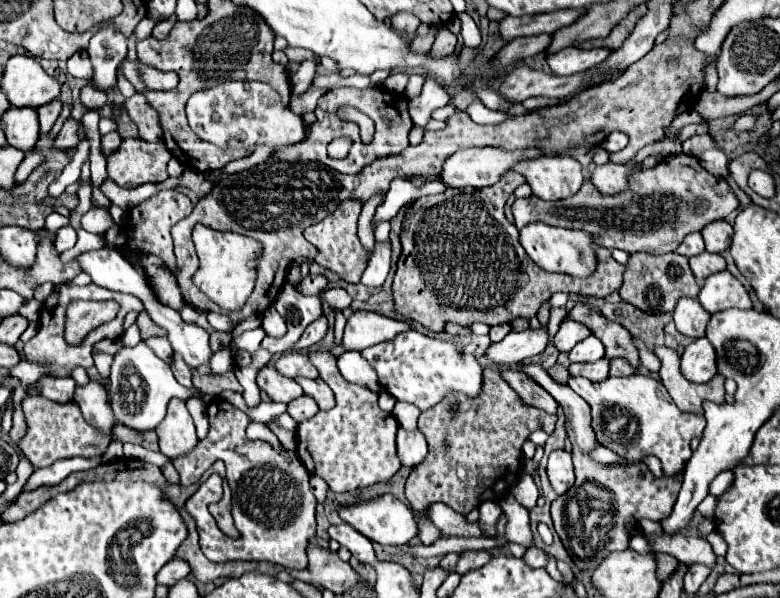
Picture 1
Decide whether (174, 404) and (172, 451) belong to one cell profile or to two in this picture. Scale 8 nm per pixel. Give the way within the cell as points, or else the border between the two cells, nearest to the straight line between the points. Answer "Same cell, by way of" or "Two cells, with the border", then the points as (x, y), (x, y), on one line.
Same cell, by way of (179, 422)

